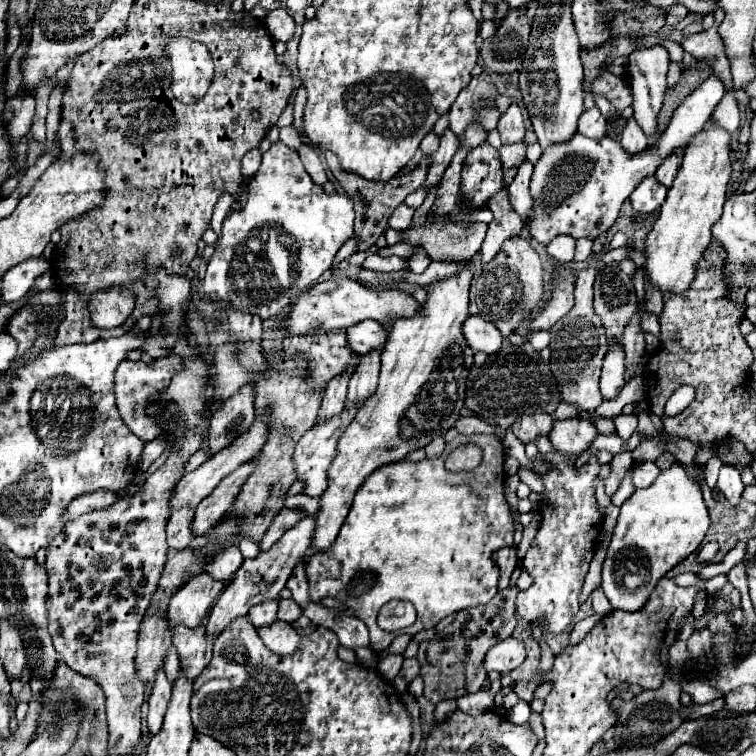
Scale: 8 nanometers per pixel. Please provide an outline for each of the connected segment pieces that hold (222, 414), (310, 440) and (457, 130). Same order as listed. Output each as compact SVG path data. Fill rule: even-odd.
M244 386L232 398L212 414L210 428L206 432L210 456L228 448L236 438L244 436L254 422L254 390Z
M344 410L338 418L332 418L330 422L324 422L322 426L310 428L300 442L296 444L294 456L292 456L292 464L294 464L294 472L296 472L296 480L304 484L304 494L312 496L312 498L320 498L326 490L328 484L328 468L338 452L338 438L344 434L346 426L350 426L352 418L354 418L356 410Z
M482 76L472 78L450 108L450 128L454 134L462 136L472 124L482 126L486 132L494 130L502 116L496 106L498 96L500 92L494 82Z

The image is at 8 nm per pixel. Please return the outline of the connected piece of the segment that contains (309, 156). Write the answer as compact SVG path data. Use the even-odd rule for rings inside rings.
M302 144L302 146L298 148L298 154L300 154L300 158L302 158L302 162L304 162L306 172L310 174L310 178L312 178L316 184L324 186L324 184L328 182L328 176L326 176L326 170L324 170L322 162L320 162L318 152L312 150L308 144Z

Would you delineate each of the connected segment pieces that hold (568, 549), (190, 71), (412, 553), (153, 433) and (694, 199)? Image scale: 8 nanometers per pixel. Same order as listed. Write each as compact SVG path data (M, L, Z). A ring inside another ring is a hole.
M552 450L550 454L542 456L538 454L538 462L546 462L552 464L552 470L548 474L542 474L544 478L544 504L542 504L542 526L534 538L534 542L530 544L522 566L528 570L528 574L532 576L532 586L524 592L518 594L518 614L526 620L526 622L540 622L548 628L550 634L562 634L574 620L578 608L580 608L580 594L582 594L582 586L584 586L584 578L588 572L588 564L594 556L594 546L600 538L600 526L602 526L602 516L598 512L596 506L596 496L594 496L594 478L602 476L606 478L610 472L608 464L598 464L596 462L596 454L590 454L588 462L582 464L580 468L574 468L574 460L578 456L564 456L558 454L556 450Z
M166 36L162 52L170 60L170 90L174 98L184 104L202 100L214 74L214 64L206 46L202 46L200 42L188 42L186 38Z
M494 434L458 436L446 446L446 452L434 460L420 462L396 462L374 470L370 478L358 488L354 504L346 522L340 528L334 544L328 550L316 552L304 558L302 566L310 584L310 600L320 602L324 598L336 598L344 602L356 618L360 618L370 630L370 648L382 652L396 638L394 632L384 632L376 624L378 610L390 600L408 600L414 604L418 618L402 634L414 636L420 630L434 628L442 618L470 606L486 604L498 592L500 570L492 560L492 552L512 546L514 524L510 508L504 498L504 446ZM474 444L484 452L478 468L468 472L448 472L444 468L446 456L458 446Z
M164 356L164 358L156 358L152 364L146 362L122 362L116 370L116 386L114 386L114 394L116 394L116 406L118 412L124 420L124 424L138 434L138 438L142 438L144 442L150 442L158 436L160 426L154 422L154 418L146 416L144 408L148 402L156 400L156 394L166 388L170 384L170 378L180 370L180 358L178 356Z
M706 124L706 130L690 142L684 150L682 166L674 184L668 188L668 196L662 204L660 216L644 242L644 272L652 286L662 294L682 296L696 276L696 266L712 242L710 228L720 220L722 206L726 202L728 182L732 174L730 160L730 134L718 126Z

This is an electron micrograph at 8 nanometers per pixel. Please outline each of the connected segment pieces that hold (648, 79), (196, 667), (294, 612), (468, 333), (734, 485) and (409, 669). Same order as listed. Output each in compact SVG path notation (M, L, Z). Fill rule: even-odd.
M660 44L650 46L650 48L642 48L642 50L634 50L630 54L630 74L632 74L632 110L634 110L634 120L638 122L638 126L644 130L644 134L648 136L648 146L652 146L652 142L656 140L656 116L662 108L662 100L664 100L664 92L666 92L666 72L670 66L670 58L668 58L668 50Z
M176 626L172 642L180 658L182 674L188 680L196 680L212 658L212 644L206 646L206 638L202 638L202 626L194 630L186 626Z
M284 598L278 600L278 620L294 622L300 614L302 614L302 610L300 610L300 606L292 598L290 600L284 600Z
M470 314L464 320L462 334L474 352L494 354L502 346L502 334L498 334L498 328L492 322L486 322L484 318L480 318L476 314Z
M724 464L722 468L720 468L720 476L718 476L718 490L724 494L724 498L732 504L732 506L736 506L736 502L740 500L740 494L742 494L742 490L744 490L744 484L742 484L742 480L740 480L740 472L738 472L738 468L736 466L732 466L732 464Z
M410 658L410 660L404 660L404 666L400 670L400 676L406 680L406 682L412 682L420 672L420 666L416 662L416 658Z

